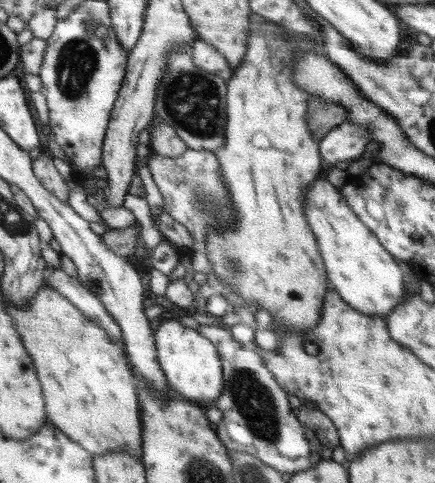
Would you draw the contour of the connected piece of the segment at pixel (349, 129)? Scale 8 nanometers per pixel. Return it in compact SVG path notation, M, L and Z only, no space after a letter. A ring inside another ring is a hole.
M344 122L328 132L320 142L320 157L324 158L326 169L334 167L340 160L350 161L350 158L360 156L368 144L368 136L368 129L350 122Z

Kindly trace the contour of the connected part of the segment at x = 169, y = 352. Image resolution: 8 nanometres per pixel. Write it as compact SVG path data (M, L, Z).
M161 318L154 335L158 361L168 380L169 390L182 399L212 406L223 392L223 365L216 344L203 333L182 326L177 319Z

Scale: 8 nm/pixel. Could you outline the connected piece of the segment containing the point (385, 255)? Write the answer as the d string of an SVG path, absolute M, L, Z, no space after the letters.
M320 178L304 193L305 213L317 238L328 280L335 291L358 312L386 318L399 306L402 298L402 270L392 254L378 242L379 237L352 212L340 189L328 184L326 178Z

